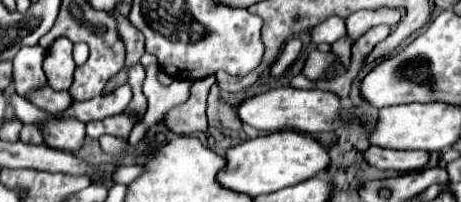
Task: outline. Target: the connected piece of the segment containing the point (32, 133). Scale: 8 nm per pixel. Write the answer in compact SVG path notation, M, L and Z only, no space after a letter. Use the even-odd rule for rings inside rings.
M23 125L19 139L25 143L33 143L33 145L41 145L43 137L41 137L41 129L37 125Z

